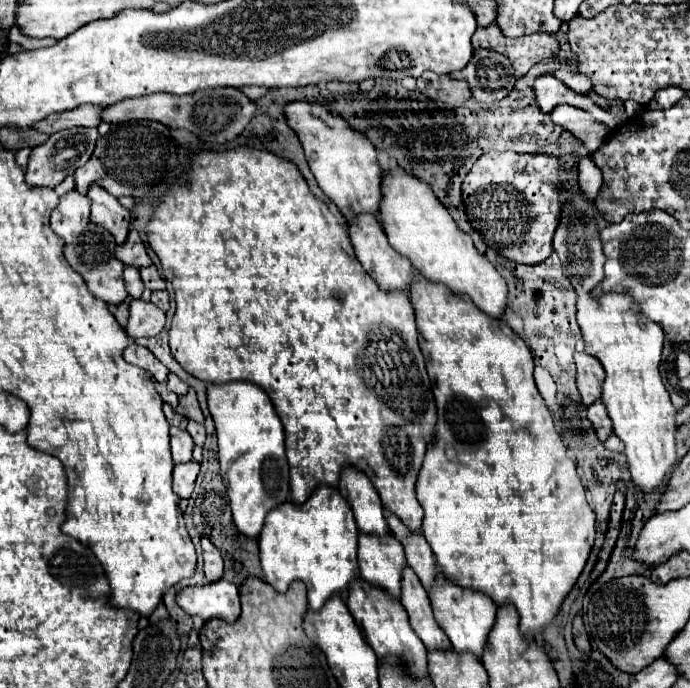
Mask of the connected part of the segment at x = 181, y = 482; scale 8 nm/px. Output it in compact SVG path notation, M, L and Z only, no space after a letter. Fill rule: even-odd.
M189 460L185 464L177 464L173 468L173 492L181 498L189 498L193 492L195 478L199 474L199 464L195 460Z

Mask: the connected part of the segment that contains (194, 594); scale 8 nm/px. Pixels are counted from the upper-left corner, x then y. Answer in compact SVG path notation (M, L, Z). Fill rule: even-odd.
M225 578L201 586L181 588L177 592L177 604L187 614L201 616L203 620L221 618L225 622L233 622L241 612L237 586Z

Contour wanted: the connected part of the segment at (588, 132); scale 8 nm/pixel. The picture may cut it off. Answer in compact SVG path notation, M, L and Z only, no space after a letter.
M559 106L549 116L551 116L551 120L555 120L555 124L563 126L575 138L579 138L591 152L595 152L603 142L610 139L607 138L610 131L609 127L603 122L595 120L589 112L583 112L579 108Z

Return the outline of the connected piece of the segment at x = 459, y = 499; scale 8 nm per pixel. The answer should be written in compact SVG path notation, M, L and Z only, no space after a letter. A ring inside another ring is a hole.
M415 272L413 278L411 278L409 290L411 290L409 300L413 304L415 320L417 320L419 346L429 356L429 362L435 370L435 390L433 390L433 394L435 394L435 404L437 404L437 426L435 426L435 432L433 432L429 444L427 444L425 460L423 460L421 472L419 472L417 482L415 482L417 500L423 506L423 512L425 512L425 516L423 516L423 536L429 542L439 568L451 580L455 580L463 588L481 590L481 592L489 594L495 600L495 604L511 602L519 612L521 632L525 632L527 636L535 636L539 630L543 630L555 618L555 614L561 608L565 596L575 586L581 570L585 568L585 562L589 558L589 552L591 552L591 546L593 546L593 540L595 540L595 512L589 508L589 504L585 500L585 488L583 488L583 484L577 476L575 462L567 456L567 448L561 442L561 436L555 432L553 416L547 410L545 400L541 398L541 394L535 386L533 354L527 348L527 344L507 326L507 322L487 316L469 298L457 298L453 294L447 294L445 284L431 282L431 280L427 280L427 278L423 278L421 274ZM483 398L489 402L487 406L483 406Z

